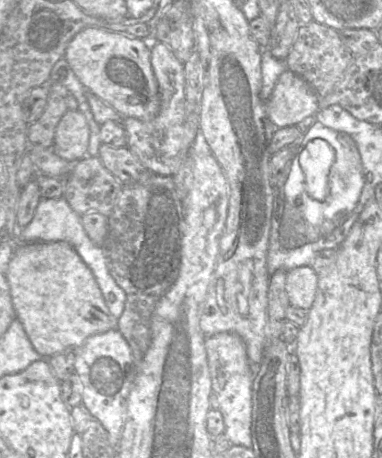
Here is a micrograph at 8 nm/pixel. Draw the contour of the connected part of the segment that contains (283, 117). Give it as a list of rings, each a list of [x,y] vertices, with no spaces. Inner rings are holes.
[[[286,69],[278,78],[269,99],[264,102],[269,120],[278,128],[297,126],[301,122],[312,125],[319,110],[319,96],[309,83],[298,74]]]

